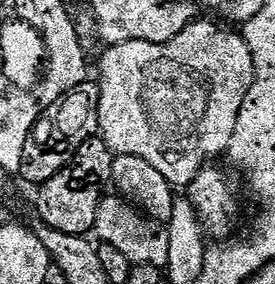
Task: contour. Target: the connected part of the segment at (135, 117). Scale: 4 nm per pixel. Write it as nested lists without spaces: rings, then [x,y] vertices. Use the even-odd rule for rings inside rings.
[[[200,18],[195,23],[186,26],[176,38],[172,38],[168,42],[161,44],[144,41],[122,42],[112,47],[105,47],[103,51],[104,53],[100,56],[100,80],[98,79],[100,90],[100,101],[98,102],[99,135],[108,143],[108,147],[115,155],[134,155],[137,158],[144,158],[171,185],[184,184],[184,186],[188,186],[209,162],[215,161],[212,160],[215,156],[223,157],[227,153],[234,126],[238,126],[238,114],[246,102],[246,94],[250,90],[250,86],[256,80],[256,67],[254,66],[254,58],[250,54],[250,46],[244,41],[243,35],[239,31],[227,32],[226,29],[219,28],[218,25]]]

